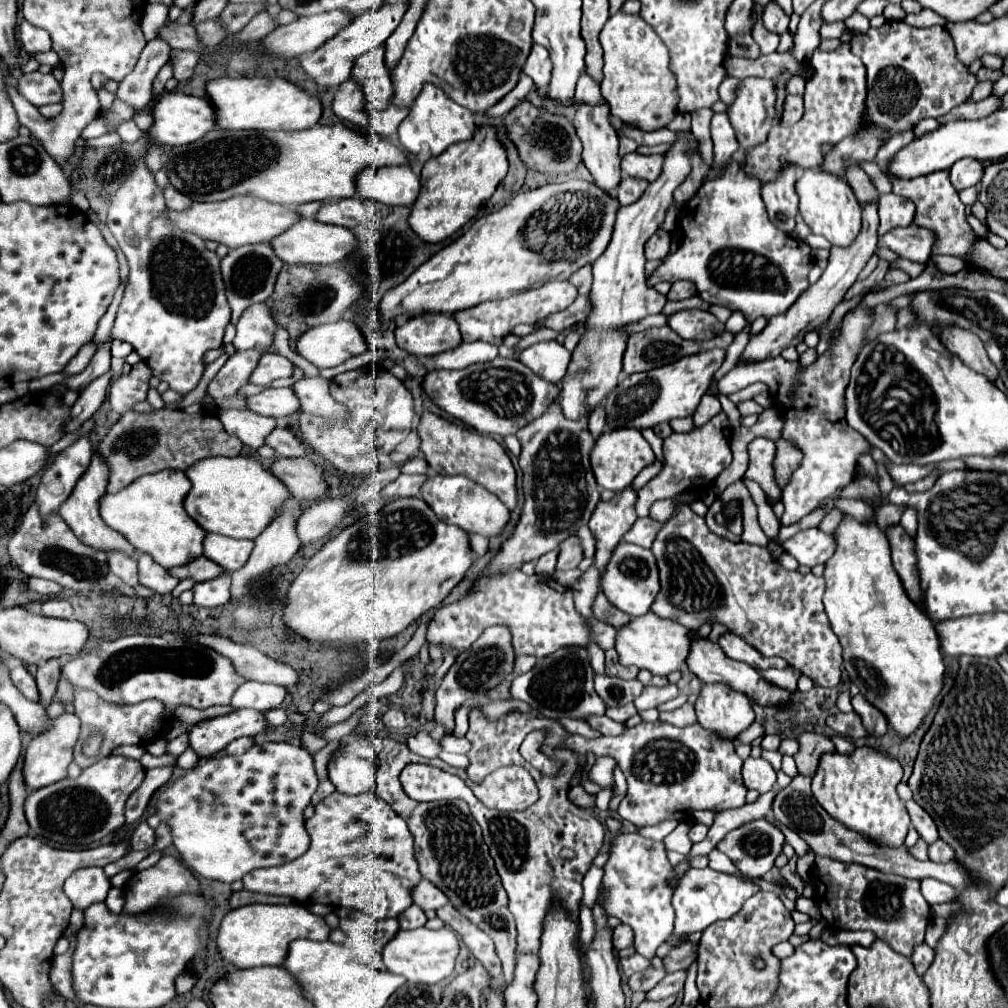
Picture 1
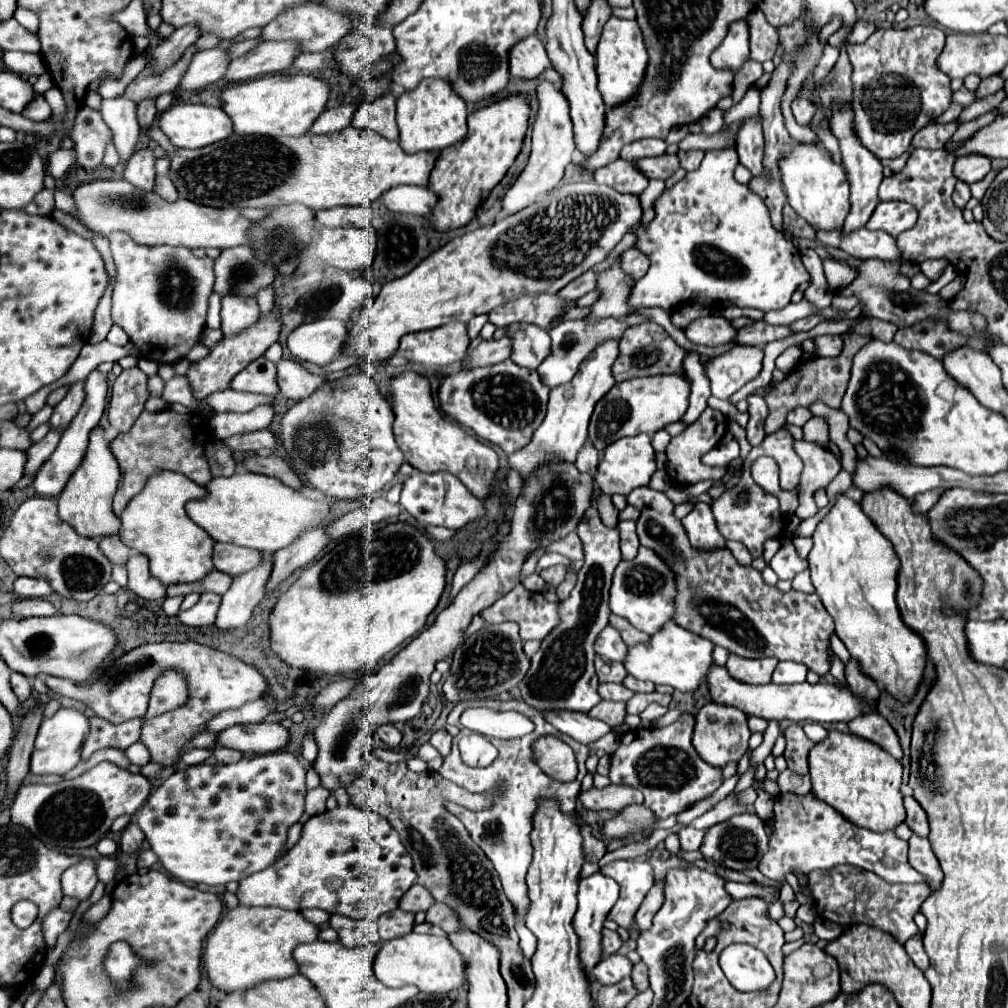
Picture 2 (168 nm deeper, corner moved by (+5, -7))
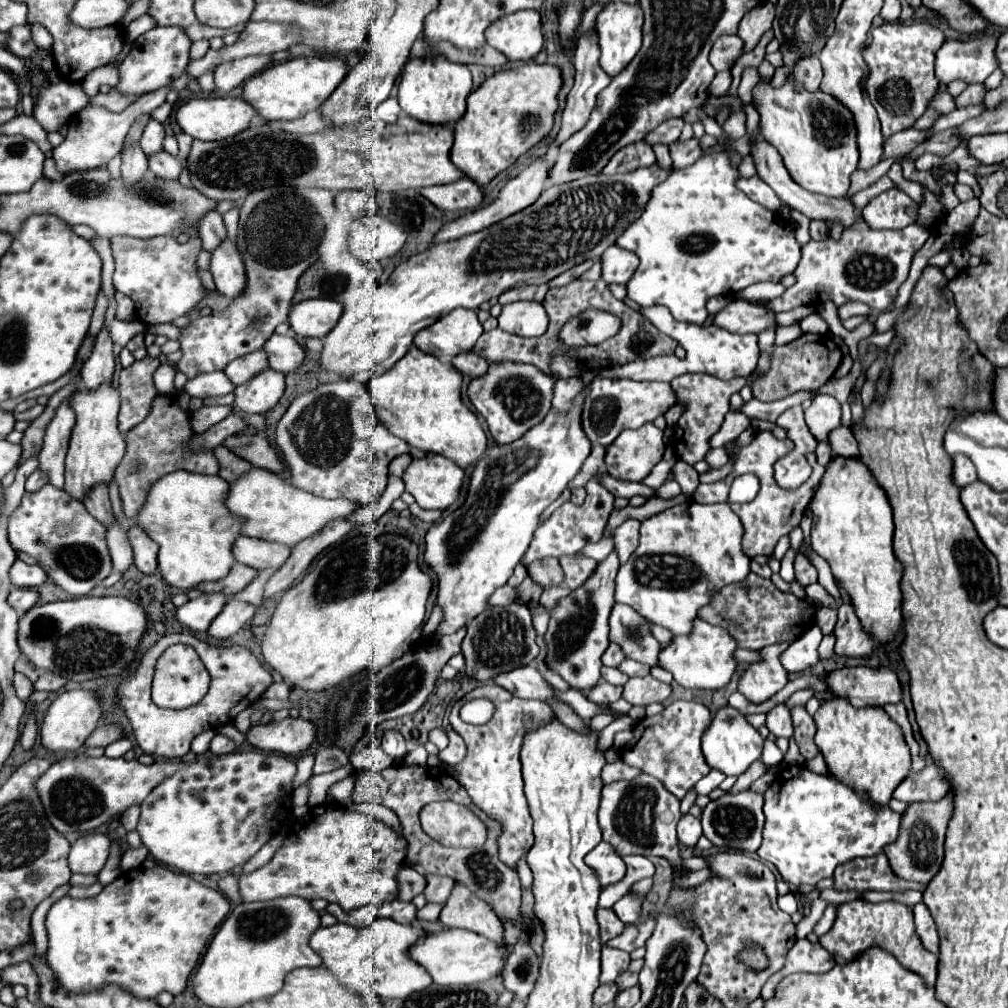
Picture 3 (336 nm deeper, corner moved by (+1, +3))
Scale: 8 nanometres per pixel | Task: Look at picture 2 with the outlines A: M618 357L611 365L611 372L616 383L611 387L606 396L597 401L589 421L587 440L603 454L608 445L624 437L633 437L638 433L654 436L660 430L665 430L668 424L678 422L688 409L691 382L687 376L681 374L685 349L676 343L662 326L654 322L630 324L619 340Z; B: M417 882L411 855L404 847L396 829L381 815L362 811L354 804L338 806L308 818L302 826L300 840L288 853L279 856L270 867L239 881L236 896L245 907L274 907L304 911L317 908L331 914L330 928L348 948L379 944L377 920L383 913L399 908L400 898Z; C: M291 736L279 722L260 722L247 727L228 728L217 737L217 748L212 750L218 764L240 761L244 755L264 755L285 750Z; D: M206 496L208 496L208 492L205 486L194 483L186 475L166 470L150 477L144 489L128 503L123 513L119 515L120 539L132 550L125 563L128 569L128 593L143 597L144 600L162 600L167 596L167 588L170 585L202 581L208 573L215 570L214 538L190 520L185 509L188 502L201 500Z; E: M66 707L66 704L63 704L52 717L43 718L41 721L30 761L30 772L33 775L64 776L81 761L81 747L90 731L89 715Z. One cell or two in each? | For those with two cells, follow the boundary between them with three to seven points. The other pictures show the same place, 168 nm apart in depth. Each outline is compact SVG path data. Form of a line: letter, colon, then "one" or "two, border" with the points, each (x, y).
A: two, border (680, 374), (637, 376), (616, 382)
B: two, border (331, 914), (342, 914), (355, 919), (367, 918), (376, 920)
C: two, border (217, 746), (233, 748), (244, 754)
D: two, border (132, 551), (142, 552), (146, 555), (149, 570), (166, 588)
E: one

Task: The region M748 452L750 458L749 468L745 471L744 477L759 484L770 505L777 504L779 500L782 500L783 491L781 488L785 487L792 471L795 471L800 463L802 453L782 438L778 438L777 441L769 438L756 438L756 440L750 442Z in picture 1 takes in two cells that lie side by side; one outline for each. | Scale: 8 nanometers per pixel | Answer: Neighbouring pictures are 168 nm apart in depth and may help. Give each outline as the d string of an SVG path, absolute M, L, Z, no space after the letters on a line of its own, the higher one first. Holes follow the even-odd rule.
M756 438L748 447L749 468L745 478L755 481L762 488L770 505L782 500L783 491L775 480L774 460L777 451L776 441L769 438Z
M782 438L777 439L776 448L774 460L775 480L777 480L778 486L782 488L785 487L792 471L795 471L800 463L802 453L789 442L782 440Z

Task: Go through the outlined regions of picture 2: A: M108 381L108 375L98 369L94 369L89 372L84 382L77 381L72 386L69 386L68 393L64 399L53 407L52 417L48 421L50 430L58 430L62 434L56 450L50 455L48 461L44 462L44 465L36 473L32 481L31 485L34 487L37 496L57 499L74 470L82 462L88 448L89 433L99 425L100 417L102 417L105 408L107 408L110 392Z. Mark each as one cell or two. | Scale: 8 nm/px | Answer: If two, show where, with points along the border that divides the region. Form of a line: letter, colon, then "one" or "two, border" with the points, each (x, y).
A: two, border (83, 382), (82, 387), (85, 394), (80, 408), (67, 427), (61, 432)

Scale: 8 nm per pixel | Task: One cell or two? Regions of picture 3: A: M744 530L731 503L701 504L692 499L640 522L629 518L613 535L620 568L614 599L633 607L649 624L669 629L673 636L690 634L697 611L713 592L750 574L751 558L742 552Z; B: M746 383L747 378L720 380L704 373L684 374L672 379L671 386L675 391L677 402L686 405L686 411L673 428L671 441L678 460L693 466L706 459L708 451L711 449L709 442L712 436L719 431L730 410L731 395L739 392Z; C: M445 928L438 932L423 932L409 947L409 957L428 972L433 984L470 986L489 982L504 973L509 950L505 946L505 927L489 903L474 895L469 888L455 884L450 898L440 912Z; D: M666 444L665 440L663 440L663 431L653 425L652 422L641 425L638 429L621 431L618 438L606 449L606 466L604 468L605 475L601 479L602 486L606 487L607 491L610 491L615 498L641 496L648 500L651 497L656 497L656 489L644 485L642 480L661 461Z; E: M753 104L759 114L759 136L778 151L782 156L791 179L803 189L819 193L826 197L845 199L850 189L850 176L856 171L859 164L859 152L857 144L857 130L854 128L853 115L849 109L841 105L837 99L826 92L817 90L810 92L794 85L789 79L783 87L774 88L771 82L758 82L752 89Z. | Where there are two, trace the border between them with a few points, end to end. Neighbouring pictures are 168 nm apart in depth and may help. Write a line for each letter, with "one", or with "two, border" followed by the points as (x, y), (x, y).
A: two, border (641, 522), (638, 529), (637, 546), (627, 559), (620, 564)
B: one
C: two, border (445, 928), (466, 928), (485, 936), (501, 948), (505, 947)
D: two, border (605, 474), (607, 473), (615, 478), (626, 481), (641, 482)
E: one

